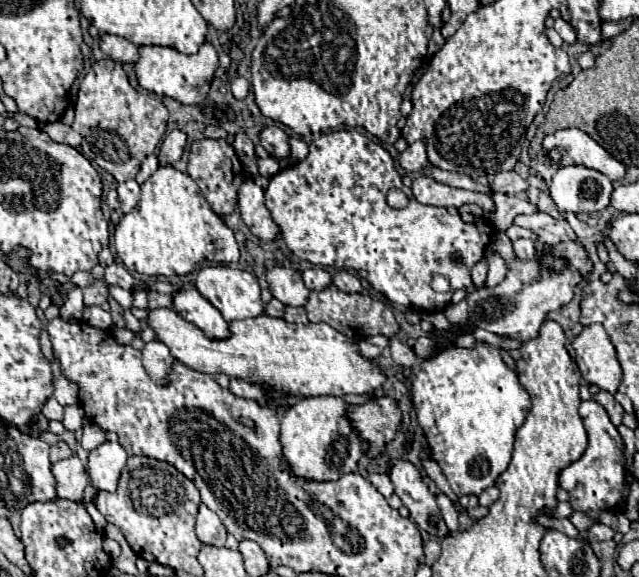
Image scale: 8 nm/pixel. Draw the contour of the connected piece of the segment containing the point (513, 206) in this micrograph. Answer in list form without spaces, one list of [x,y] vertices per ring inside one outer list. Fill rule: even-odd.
[[[493,193],[493,201],[497,205],[497,217],[499,217],[499,231],[507,231],[513,225],[513,219],[521,213],[533,215],[537,213],[537,207],[531,201],[521,201],[517,197],[509,197],[503,193]]]

